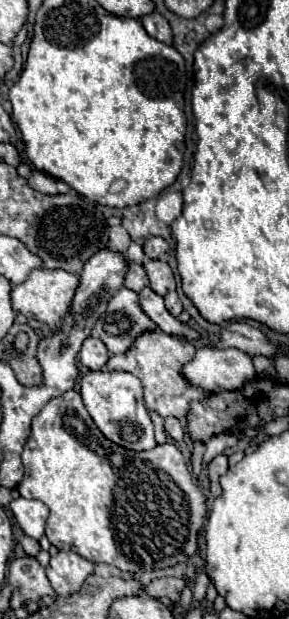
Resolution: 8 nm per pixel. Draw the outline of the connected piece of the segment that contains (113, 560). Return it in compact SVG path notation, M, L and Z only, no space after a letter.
M67 391L51 399L33 419L31 435L23 451L25 477L17 489L25 499L39 499L51 509L45 529L51 545L71 549L91 563L113 565L123 573L165 569L197 555L207 503L195 481L191 497L191 473L181 451L173 443L157 445L151 451L129 451L113 443L111 451L111 443L93 423L77 391Z

